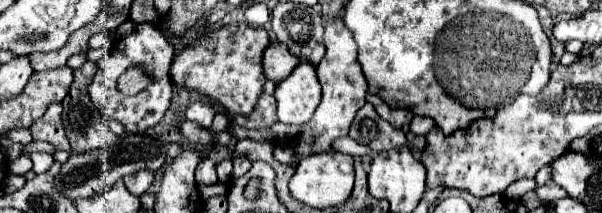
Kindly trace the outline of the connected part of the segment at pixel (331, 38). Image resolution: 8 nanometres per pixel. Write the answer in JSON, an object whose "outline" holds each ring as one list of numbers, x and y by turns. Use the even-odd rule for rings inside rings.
{"outline":[[337,18,335,22,325,20,325,46,327,52,323,56,323,60,317,66,317,78,323,86,323,98,321,104,317,106,313,118,303,124,303,126,291,126,291,124,275,124,263,130,247,130,241,126,235,126,233,122,229,124,229,132,237,138,253,138,257,142,269,142,269,144,277,144,277,142,289,142,293,146,295,152,295,164,299,164,303,158,307,158,309,154,319,154,319,152,329,152,333,150,333,142,341,136,349,134,349,126,357,114,357,110,367,102,367,82,365,76,361,72,361,66,357,62,357,46,353,42,351,32,345,28,343,20]]}

